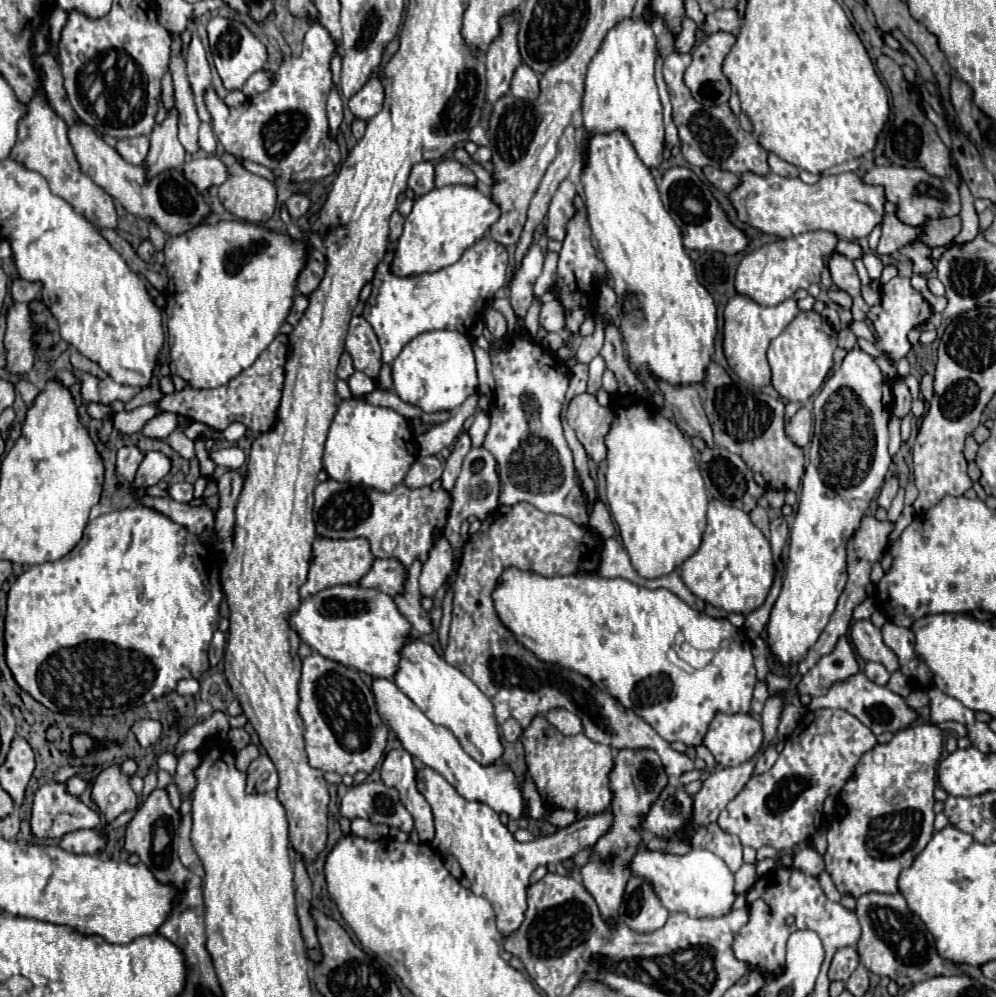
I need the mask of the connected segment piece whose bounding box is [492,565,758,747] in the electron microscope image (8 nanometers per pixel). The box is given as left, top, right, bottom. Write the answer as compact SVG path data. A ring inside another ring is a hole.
M514 565L506 567L496 583L496 589L492 591L492 601L494 601L494 611L500 619L500 623L504 627L508 627L516 641L528 649L530 653L534 653L540 661L546 661L546 663L558 663L560 667L564 669L570 669L570 671L576 671L584 677L588 677L598 689L606 689L614 699L618 699L626 709L632 709L638 717L642 717L648 725L652 725L656 729L656 733L660 737L664 737L668 743L672 741L682 741L686 745L700 745L702 743L702 737L712 721L712 717L722 711L722 713L748 713L750 711L750 699L752 699L752 691L754 691L754 683L758 681L756 679L756 669L754 669L754 663L752 663L752 655L748 653L748 645L746 645L746 653L744 653L744 631L734 627L732 623L728 623L726 619L714 619L714 617L708 617L704 611L694 611L692 607L688 607L680 597L676 597L672 591L668 589L646 589L646 587L640 587L640 585L634 585L626 579L606 579L606 577L600 577L596 573L574 573L574 575L554 575L554 577L544 577L540 573L534 573L534 571L522 571ZM680 631L684 635L686 641L677 641L677 633ZM722 647L732 647L732 653L720 653L718 651Z

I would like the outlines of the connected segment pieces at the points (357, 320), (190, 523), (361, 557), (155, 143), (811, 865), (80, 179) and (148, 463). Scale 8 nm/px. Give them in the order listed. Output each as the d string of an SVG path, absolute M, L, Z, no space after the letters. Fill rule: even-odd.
M352 317L350 331L346 337L346 351L354 361L354 369L366 373L368 377L378 377L380 373L380 345L364 317Z
M150 495L142 497L142 505L162 513L164 517L168 517L174 523L186 527L194 535L200 535L206 527L214 525L214 511L210 511L204 505L202 507L192 507L188 503L176 503L168 497L150 497Z
M316 537L312 545L312 561L310 561L310 571L306 583L300 587L300 597L312 597L318 591L334 585L354 585L360 581L362 575L368 573L374 557L370 553L368 541L358 537L358 539L328 539L328 537Z
M172 107L162 123L156 123L150 135L150 151L146 157L148 177L162 173L164 169L184 165L184 147L178 141L178 111Z
M810 841L808 845L804 845L800 851L794 853L794 869L802 869L804 873L822 873L824 871L824 857L816 851L814 843Z
M36 89L32 101L28 103L28 115L20 121L18 127L18 141L10 153L12 159L20 161L24 167L38 171L46 177L54 195L66 199L80 215L90 219L98 229L116 229L116 207L114 199L98 187L88 175L80 171L72 145L68 141L68 125L56 111L48 105L44 89Z
M148 451L144 461L140 463L140 469L136 473L134 487L150 487L156 485L166 473L172 469L172 461L160 453L160 451Z

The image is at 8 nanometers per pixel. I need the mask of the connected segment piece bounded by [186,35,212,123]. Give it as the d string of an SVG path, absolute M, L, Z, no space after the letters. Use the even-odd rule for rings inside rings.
M198 35L192 37L188 55L186 55L186 73L188 73L188 81L190 81L190 89L194 93L194 101L198 107L198 117L204 123L212 123L212 117L206 109L204 103L204 95L208 93L208 89L212 87L212 73L210 73L210 65L206 59L206 51L198 39Z

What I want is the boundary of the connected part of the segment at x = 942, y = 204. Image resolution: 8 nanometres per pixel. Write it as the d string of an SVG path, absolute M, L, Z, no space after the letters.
M888 165L888 167L872 167L870 171L866 171L862 175L862 181L866 185L880 185L884 187L884 197L886 201L894 203L896 209L896 217L910 227L926 227L926 223L930 219L942 219L942 217L954 217L960 213L960 195L958 195L958 187L948 179L940 179L940 177L932 177L928 175L924 169L906 169L906 167L896 167L896 165Z

